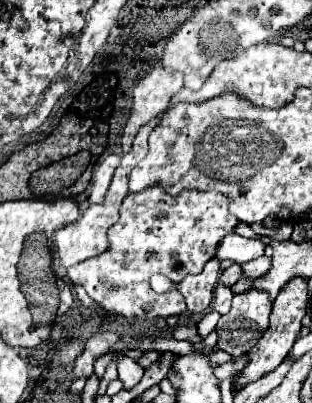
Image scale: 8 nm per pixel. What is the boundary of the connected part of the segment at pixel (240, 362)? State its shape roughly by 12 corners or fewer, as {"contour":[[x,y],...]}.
{"contour":[[247,355],[217,366],[219,378],[235,378],[247,366]]}

